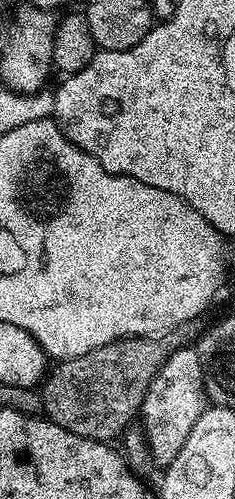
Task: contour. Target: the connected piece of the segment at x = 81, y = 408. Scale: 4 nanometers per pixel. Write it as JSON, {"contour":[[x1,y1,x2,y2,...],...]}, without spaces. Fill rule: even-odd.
{"contour":[[198,321,186,322,166,331,161,340,155,336,121,338,84,356,56,363,39,390,44,415,66,431,94,442,108,443,115,437,118,439,131,424,131,417,142,411,147,390,168,353,194,343,201,333,199,325]]}

